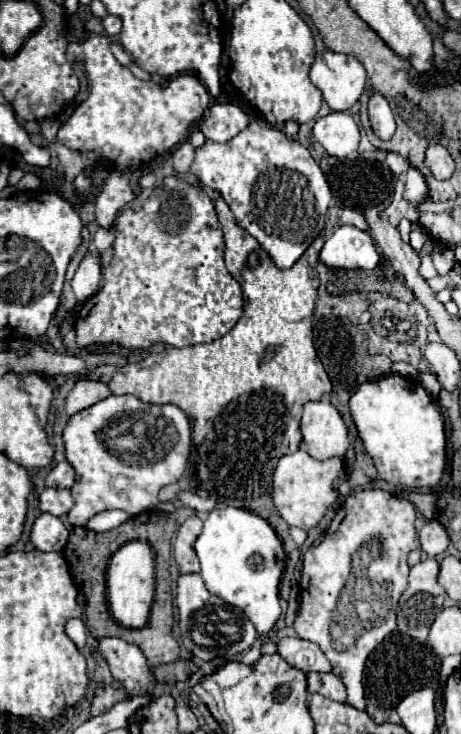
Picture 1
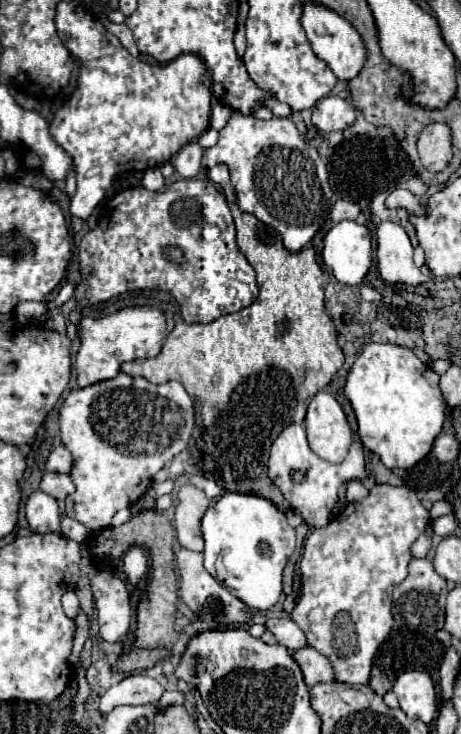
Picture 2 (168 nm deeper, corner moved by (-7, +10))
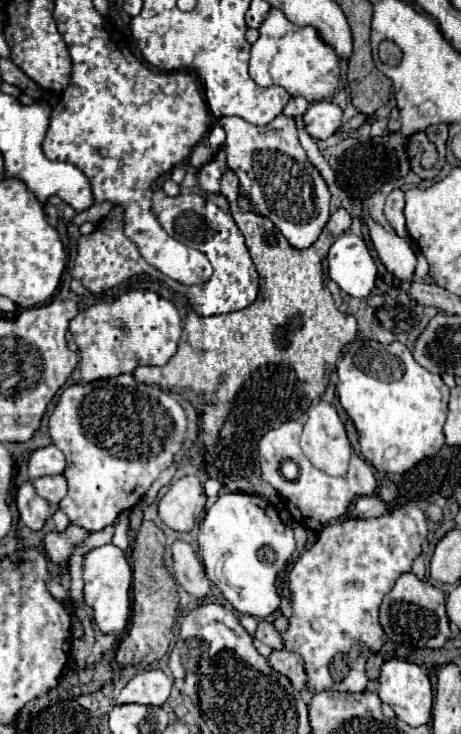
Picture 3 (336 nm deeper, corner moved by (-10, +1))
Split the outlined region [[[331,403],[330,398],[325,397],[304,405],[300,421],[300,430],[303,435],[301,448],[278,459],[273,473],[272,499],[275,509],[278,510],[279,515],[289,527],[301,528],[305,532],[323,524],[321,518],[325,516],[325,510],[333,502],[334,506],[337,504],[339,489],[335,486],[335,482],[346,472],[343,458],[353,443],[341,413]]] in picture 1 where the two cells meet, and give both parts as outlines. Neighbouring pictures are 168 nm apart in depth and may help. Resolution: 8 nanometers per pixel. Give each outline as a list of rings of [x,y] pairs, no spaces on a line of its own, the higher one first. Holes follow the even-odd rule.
[[[329,397],[310,401],[302,411],[301,448],[317,460],[344,458],[353,443],[341,413],[331,403]]]
[[[297,449],[278,459],[273,473],[272,499],[275,509],[289,527],[301,528],[309,532],[317,525],[323,524],[321,518],[325,510],[334,502],[337,504],[339,489],[335,482],[346,472],[342,457],[317,460],[306,452],[306,449]]]

